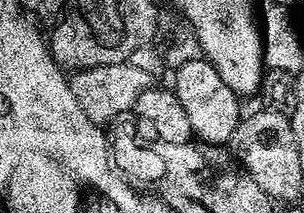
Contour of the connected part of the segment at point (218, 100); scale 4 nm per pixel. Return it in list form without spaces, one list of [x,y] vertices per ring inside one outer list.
[[[196,57],[178,64],[174,71],[173,90],[177,101],[181,101],[181,106],[189,117],[192,136],[201,143],[230,144],[233,129],[237,129],[241,118],[240,96],[236,95],[233,89],[229,89],[225,81],[221,81],[221,73],[217,73],[214,63],[206,57]]]

